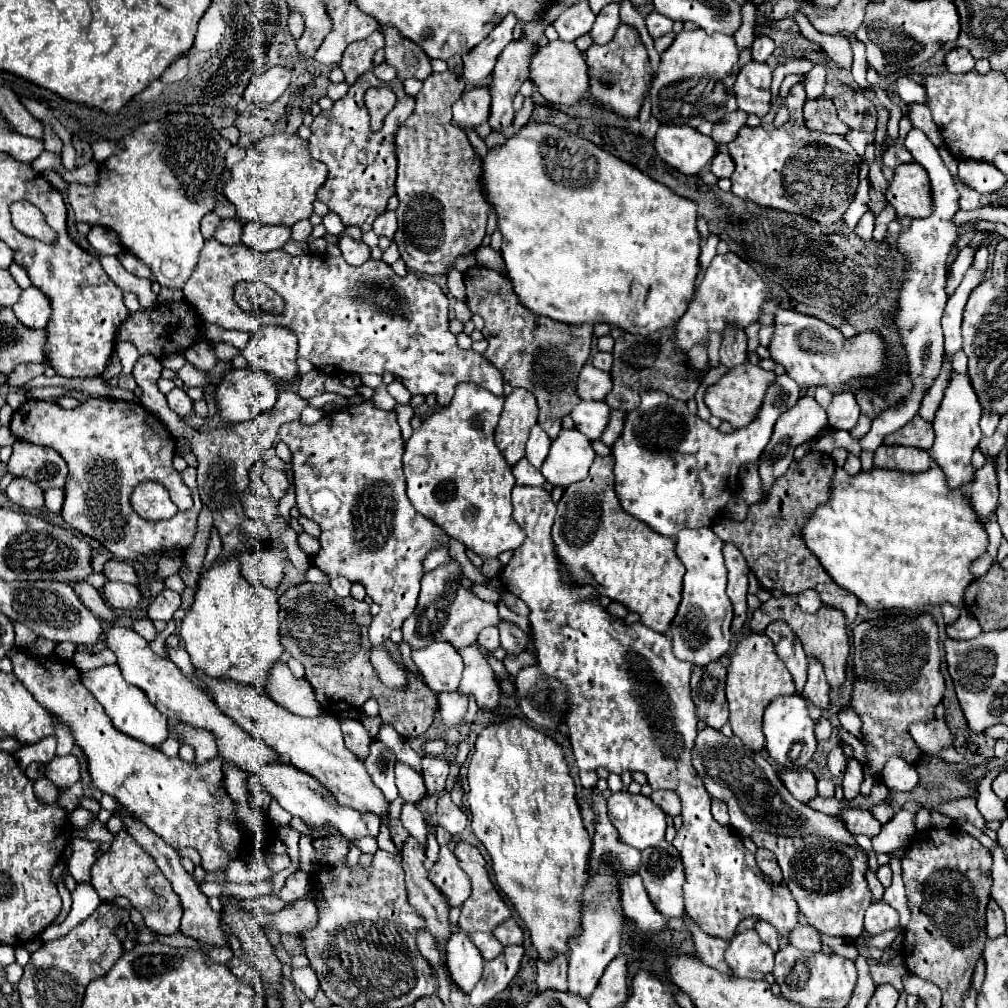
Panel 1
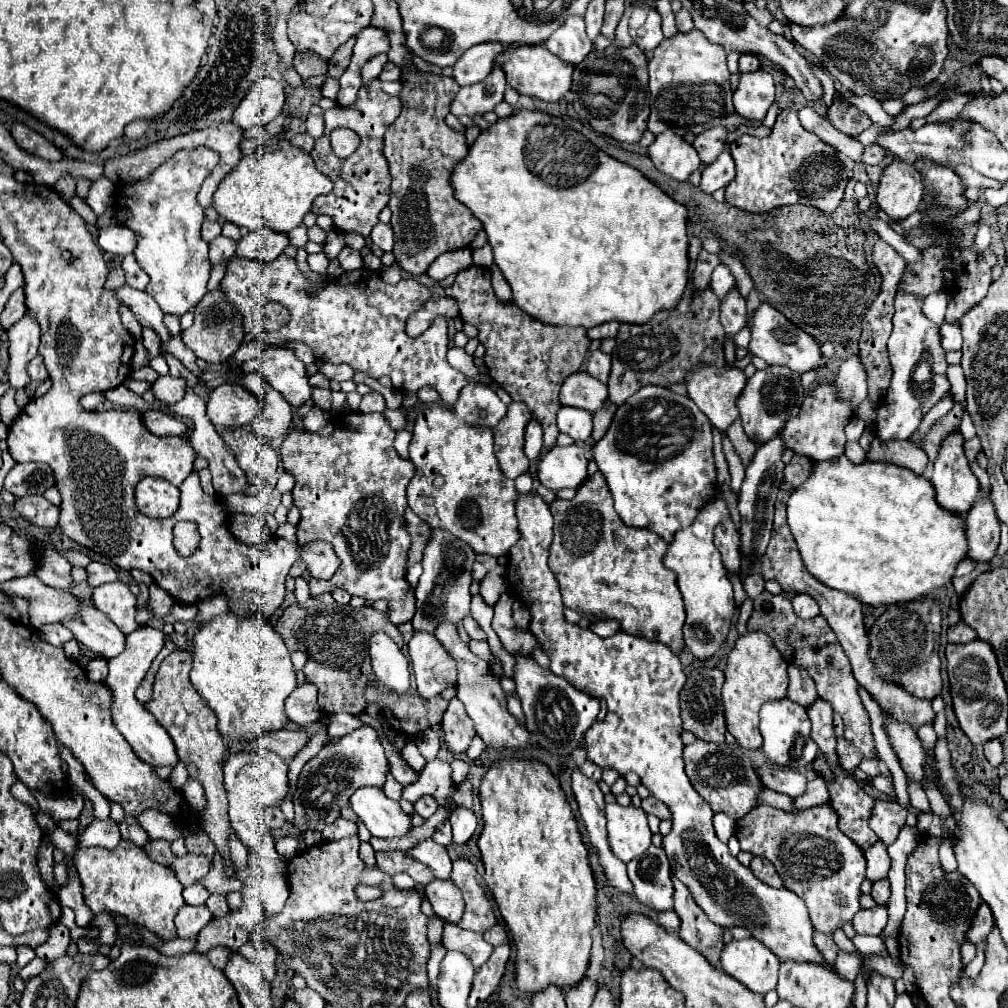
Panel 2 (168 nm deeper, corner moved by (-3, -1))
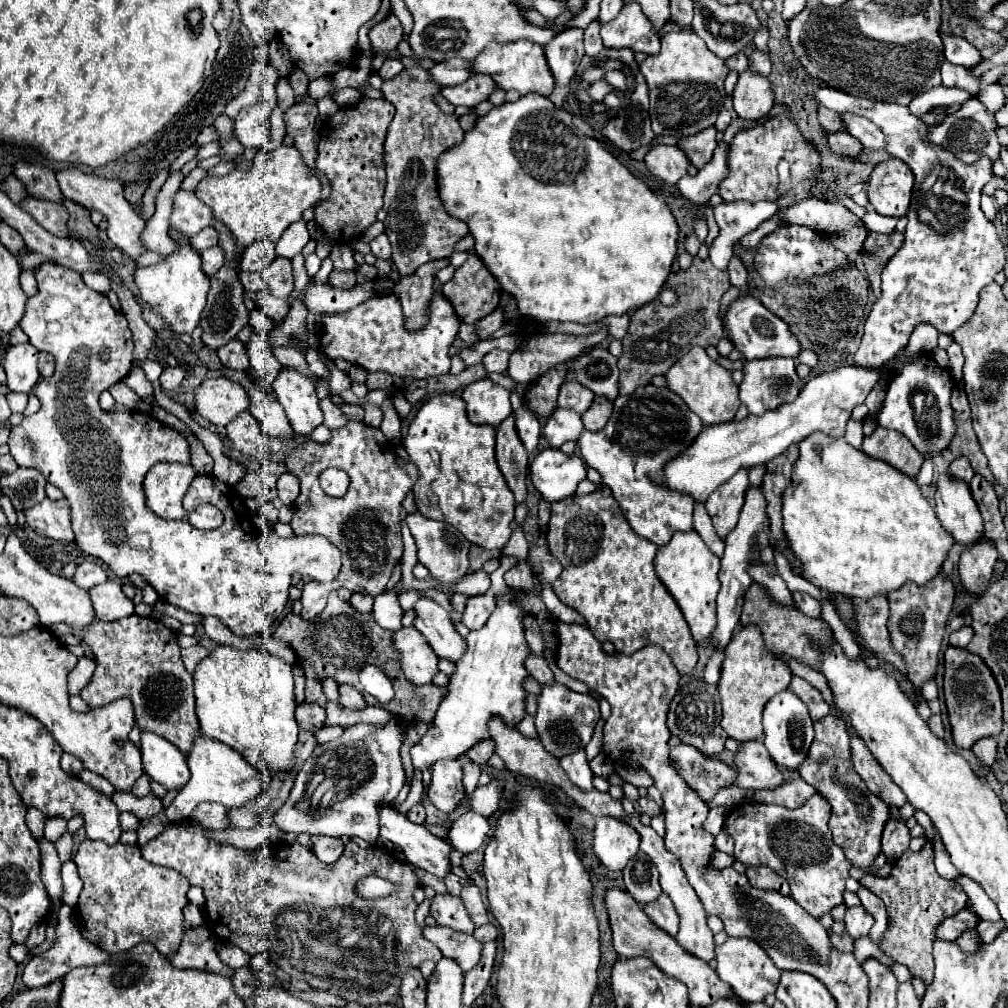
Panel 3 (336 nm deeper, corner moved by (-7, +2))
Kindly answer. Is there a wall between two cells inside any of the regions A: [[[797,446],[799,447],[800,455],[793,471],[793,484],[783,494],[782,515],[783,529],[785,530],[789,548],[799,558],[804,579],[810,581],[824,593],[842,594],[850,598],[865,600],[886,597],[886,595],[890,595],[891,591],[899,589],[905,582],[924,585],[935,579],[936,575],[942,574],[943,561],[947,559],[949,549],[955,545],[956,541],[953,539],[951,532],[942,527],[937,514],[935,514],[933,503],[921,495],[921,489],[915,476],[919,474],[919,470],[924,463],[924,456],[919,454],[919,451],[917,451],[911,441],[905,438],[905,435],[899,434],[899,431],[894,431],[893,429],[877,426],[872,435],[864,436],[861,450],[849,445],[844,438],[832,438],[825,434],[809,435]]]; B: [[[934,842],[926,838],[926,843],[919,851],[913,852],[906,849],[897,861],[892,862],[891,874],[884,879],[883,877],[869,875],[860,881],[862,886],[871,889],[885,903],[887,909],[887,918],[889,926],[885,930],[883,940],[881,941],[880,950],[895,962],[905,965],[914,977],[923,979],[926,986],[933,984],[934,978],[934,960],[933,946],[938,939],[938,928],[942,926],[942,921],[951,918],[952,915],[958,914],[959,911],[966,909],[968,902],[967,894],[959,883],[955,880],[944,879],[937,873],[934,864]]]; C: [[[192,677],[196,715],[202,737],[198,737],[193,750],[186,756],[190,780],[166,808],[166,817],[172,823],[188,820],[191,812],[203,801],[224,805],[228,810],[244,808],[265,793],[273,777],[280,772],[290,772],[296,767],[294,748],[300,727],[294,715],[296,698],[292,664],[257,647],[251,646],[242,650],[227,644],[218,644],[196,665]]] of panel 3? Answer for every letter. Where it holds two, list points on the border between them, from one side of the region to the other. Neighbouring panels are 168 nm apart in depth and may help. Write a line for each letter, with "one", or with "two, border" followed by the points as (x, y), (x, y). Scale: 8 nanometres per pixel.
A: two, border (861, 450), (870, 456), (888, 462), (905, 474), (914, 477)
B: one
C: two, border (202, 736), (212, 737), (230, 746), (248, 762), (259, 766), (271, 778)

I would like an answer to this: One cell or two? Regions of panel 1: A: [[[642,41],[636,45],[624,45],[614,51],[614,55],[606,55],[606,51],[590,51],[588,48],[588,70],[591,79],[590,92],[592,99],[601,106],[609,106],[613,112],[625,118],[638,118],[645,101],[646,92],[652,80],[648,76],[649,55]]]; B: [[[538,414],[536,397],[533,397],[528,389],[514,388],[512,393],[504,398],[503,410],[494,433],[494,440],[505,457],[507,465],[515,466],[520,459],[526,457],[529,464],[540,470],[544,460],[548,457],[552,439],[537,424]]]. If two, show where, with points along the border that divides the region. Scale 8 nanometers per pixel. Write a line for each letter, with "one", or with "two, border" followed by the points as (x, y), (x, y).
A: one
B: two, border (537, 424), (529, 431), (524, 446), (525, 456)

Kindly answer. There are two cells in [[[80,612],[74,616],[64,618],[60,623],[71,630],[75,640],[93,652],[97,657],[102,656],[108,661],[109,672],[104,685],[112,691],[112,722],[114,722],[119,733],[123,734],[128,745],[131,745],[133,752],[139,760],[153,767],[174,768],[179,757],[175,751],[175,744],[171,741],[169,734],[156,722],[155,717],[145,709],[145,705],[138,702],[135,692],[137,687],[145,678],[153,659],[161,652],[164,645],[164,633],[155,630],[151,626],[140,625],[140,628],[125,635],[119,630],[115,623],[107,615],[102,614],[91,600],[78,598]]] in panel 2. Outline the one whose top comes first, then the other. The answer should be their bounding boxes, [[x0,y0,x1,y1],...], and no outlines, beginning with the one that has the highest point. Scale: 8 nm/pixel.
[[60,598,126,661],[104,625,179,769]]

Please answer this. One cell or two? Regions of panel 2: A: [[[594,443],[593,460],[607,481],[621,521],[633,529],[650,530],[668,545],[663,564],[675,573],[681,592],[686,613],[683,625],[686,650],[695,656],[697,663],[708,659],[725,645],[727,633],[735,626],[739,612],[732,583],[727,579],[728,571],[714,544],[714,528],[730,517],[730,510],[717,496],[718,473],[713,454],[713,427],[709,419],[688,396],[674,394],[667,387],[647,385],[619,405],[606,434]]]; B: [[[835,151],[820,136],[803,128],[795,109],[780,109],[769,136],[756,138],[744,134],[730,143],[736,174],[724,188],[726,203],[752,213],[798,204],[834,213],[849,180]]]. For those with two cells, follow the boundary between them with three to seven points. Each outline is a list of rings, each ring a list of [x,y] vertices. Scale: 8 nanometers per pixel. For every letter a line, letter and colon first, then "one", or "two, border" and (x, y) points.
A: two, border (717, 496), (696, 514), (689, 525), (680, 528), (667, 544)
B: one

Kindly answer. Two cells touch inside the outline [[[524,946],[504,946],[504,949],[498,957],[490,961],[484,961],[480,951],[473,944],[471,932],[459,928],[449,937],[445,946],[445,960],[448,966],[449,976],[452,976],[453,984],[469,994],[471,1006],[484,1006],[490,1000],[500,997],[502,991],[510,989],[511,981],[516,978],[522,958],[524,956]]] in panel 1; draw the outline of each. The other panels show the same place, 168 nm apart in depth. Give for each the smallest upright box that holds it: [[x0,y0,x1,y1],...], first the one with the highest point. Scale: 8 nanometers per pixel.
[[445,928,485,994],[469,946,524,1006]]

